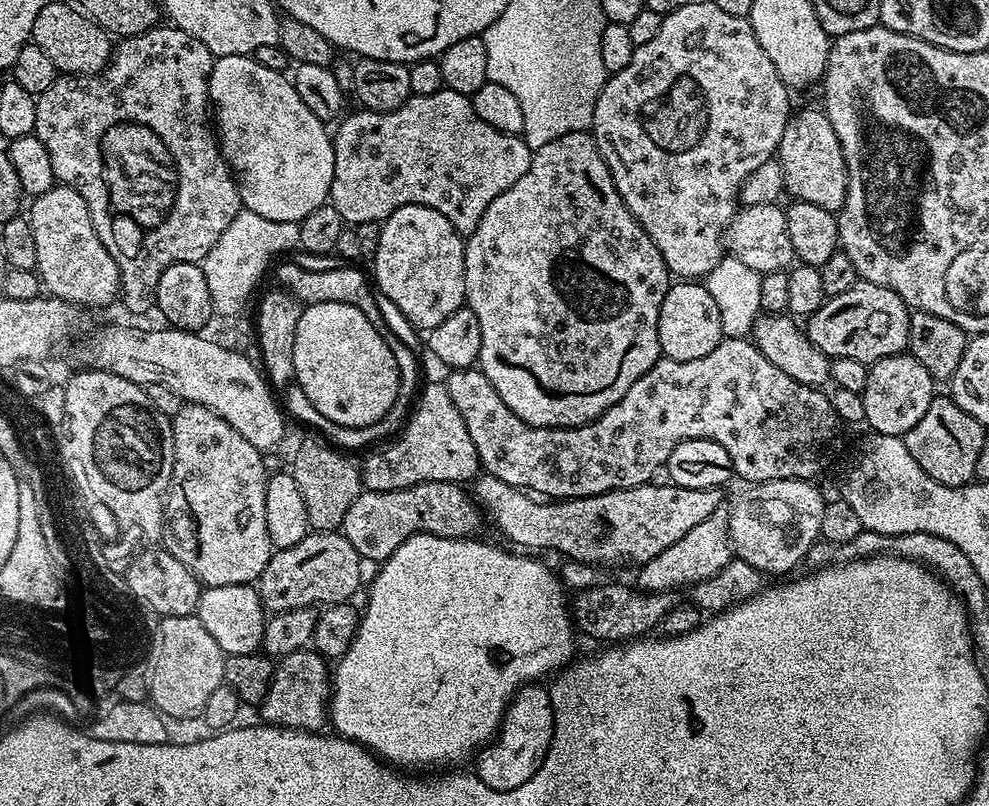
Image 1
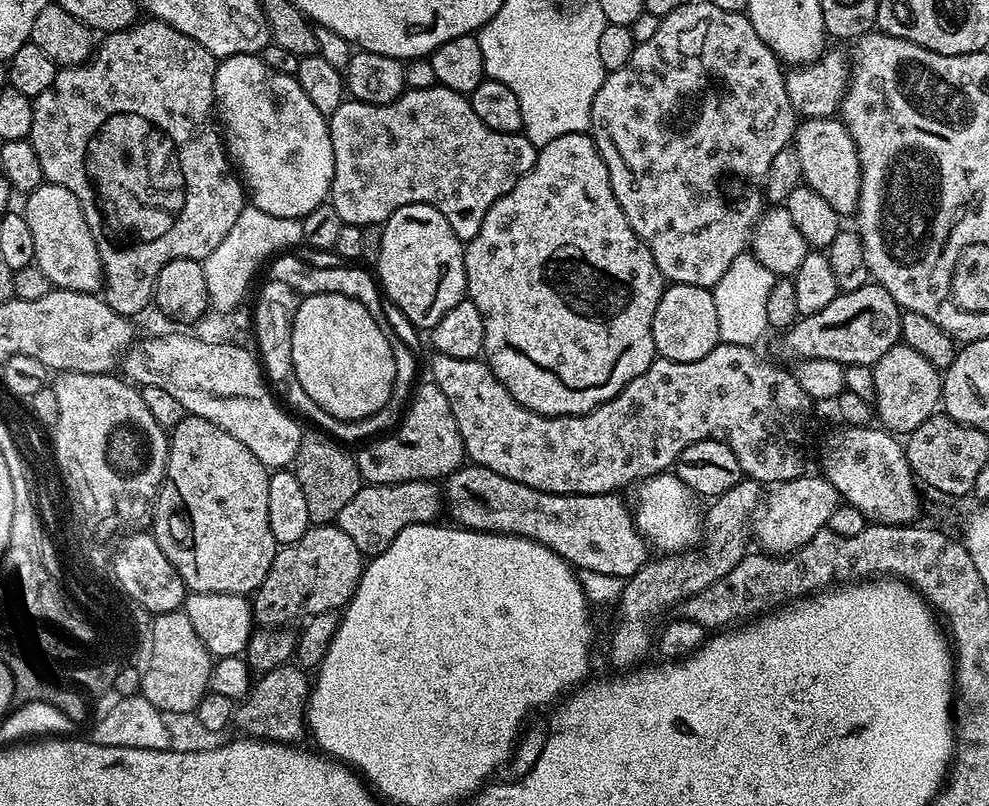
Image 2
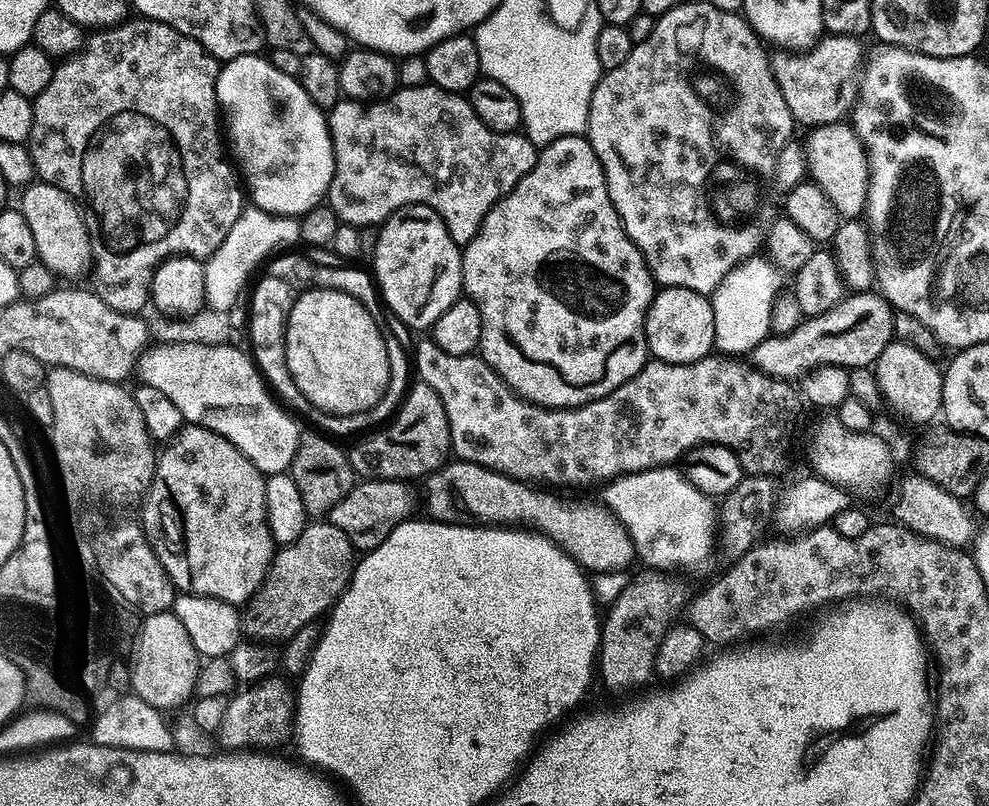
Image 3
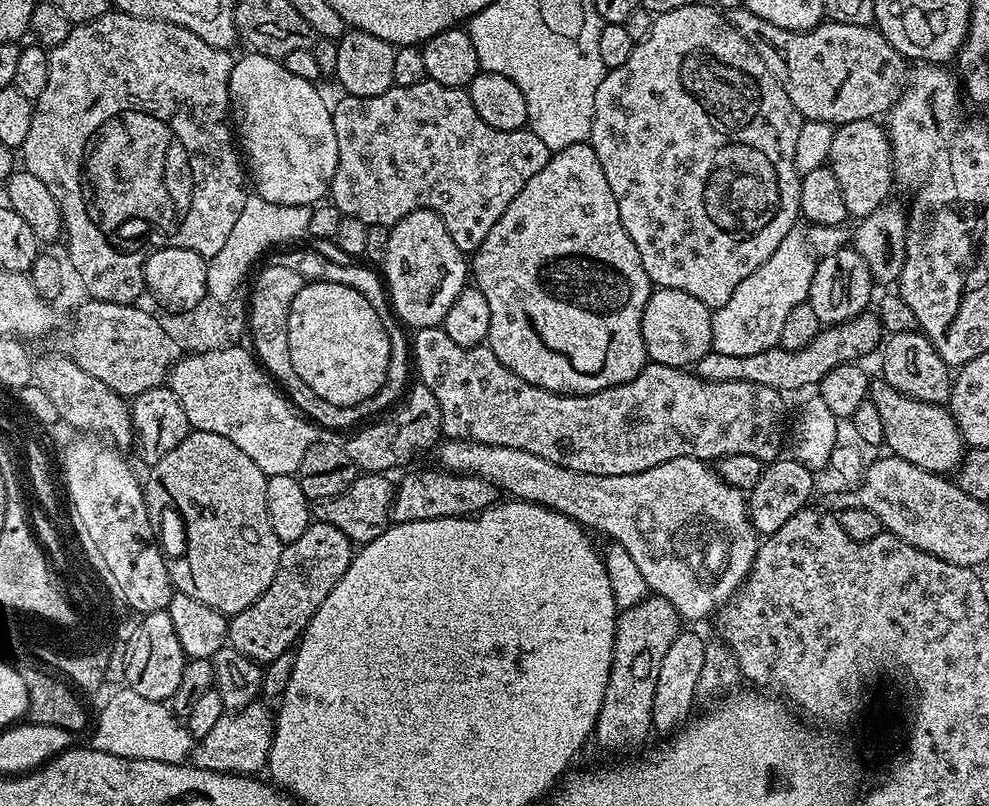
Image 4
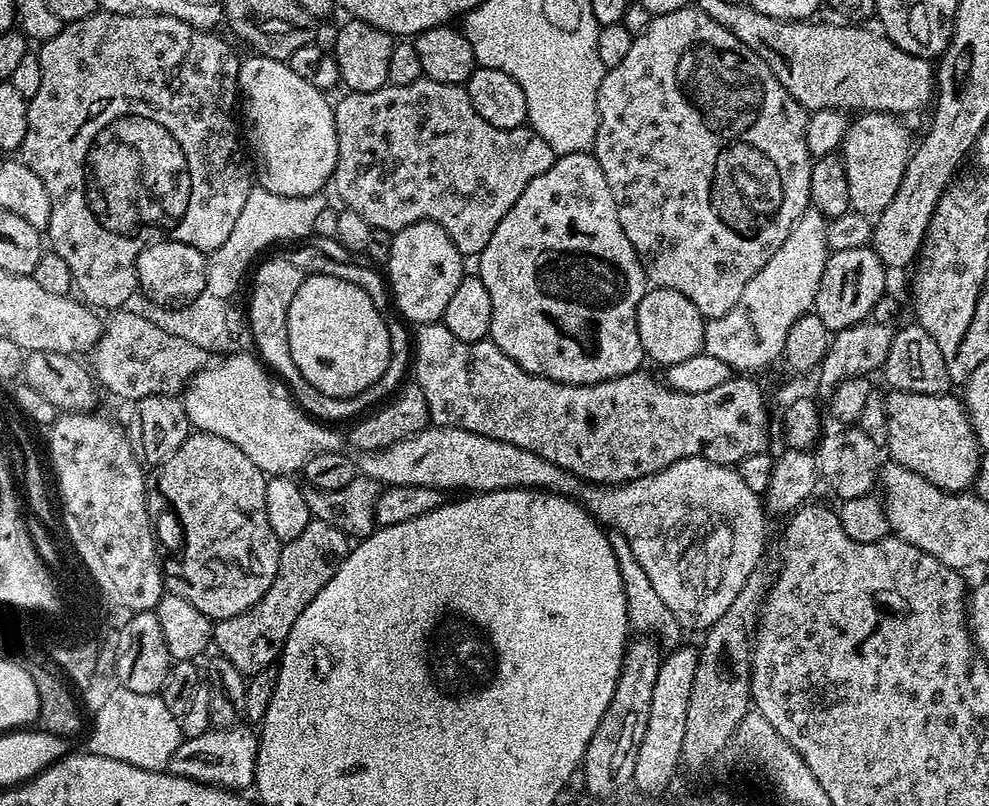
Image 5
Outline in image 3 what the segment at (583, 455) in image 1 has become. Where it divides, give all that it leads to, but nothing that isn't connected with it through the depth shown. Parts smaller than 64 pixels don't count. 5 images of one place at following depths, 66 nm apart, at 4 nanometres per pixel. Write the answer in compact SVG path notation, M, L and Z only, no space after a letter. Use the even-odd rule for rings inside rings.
M425 338L417 346L416 352L414 348L415 371L417 368L420 371L419 379L423 383L429 384L434 390L434 394L438 394L438 398L442 398L442 406L446 410L446 418L450 426L452 452L459 459L469 460L475 464L493 468L495 472L504 472L508 476L517 478L537 476L540 480L553 480L556 484L592 484L595 480L607 482L615 480L617 476L628 476L632 472L645 472L651 468L672 466L677 463L676 459L680 455L681 459L685 454L691 452L693 448L700 447L701 444L721 444L730 450L734 450L747 475L772 476L776 474L776 471L783 466L784 459L788 456L788 447L792 444L792 427L796 424L797 389L795 392L792 389L795 387L787 380L775 380L773 376L767 376L765 372L759 372L754 367L747 365L744 367L740 364L734 364L730 360L733 359L725 358L720 354L713 354L702 358L698 362L690 362L689 364L671 364L670 362L662 362L661 360L652 358L644 365L644 369L641 372L634 374L634 378L622 382L622 386L618 386L618 390L614 390L594 402L583 404L577 408L545 408L541 404L534 404L532 401L525 400L524 397L520 396L479 355L459 356L458 354L448 354L446 350L442 350L436 344L436 341L431 338Z

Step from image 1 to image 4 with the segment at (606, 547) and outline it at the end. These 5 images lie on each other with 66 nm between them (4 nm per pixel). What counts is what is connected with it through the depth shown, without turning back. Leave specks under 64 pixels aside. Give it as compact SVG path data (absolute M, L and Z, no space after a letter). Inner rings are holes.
M405 471L403 473L405 476L401 478L400 484L398 480L392 493L392 515L390 517L392 524L422 522L451 516L472 518L483 508L489 508L491 504L497 503L498 489L490 482L486 482L486 478L468 476L465 472L435 471Z

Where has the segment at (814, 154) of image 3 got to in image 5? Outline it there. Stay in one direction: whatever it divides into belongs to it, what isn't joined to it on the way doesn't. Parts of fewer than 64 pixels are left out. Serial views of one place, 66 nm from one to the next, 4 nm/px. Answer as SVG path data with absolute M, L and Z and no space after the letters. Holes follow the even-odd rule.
M866 112L857 115L849 123L842 145L842 159L846 170L846 186L850 190L851 211L860 212L869 218L879 217L886 210L886 206L890 206L890 198L898 194L898 186L904 177L910 155L908 128L900 120L903 119L899 115L890 112Z

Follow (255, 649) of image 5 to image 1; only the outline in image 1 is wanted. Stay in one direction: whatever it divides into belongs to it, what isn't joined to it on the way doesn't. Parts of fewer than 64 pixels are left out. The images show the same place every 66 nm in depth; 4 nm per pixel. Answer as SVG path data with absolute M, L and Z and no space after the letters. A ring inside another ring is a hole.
M309 531L302 542L289 548L273 551L266 570L262 570L254 587L260 593L265 613L275 614L294 611L299 608L343 604L351 601L356 591L361 591L362 581L359 576L361 556L343 534L343 531Z

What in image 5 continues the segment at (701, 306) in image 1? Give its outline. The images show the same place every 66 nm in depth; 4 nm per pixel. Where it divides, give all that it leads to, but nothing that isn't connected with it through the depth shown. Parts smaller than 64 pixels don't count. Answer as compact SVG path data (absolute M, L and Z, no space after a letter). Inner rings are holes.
M649 287L644 293L642 302L638 302L636 325L638 338L644 347L645 357L649 361L667 366L674 362L683 362L686 358L694 358L694 354L704 351L703 314L686 298L686 294L678 294L678 290Z

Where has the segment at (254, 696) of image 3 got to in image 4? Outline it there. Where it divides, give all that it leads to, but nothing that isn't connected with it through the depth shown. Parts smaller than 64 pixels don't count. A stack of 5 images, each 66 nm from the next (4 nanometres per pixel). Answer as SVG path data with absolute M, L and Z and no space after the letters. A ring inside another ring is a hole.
M253 702L225 714L217 724L193 747L191 763L197 768L214 770L225 774L256 774L267 765L270 746L272 745L272 729L274 727L274 712L270 707Z

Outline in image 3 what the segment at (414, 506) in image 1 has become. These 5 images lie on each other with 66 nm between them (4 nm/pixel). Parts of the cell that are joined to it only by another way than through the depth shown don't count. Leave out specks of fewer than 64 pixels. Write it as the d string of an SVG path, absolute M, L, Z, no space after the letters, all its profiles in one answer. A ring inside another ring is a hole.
M361 479L350 490L350 494L342 498L342 502L328 511L327 523L338 526L338 530L342 530L346 538L350 538L353 549L377 548L382 542L386 542L386 538L400 523L413 515L412 492L408 488L411 487L402 480Z

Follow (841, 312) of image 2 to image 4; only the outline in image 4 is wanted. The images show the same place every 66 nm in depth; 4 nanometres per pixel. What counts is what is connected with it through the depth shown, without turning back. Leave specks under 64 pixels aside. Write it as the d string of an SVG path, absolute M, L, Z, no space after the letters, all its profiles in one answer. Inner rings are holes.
M865 310L841 324L821 327L820 332L808 341L804 347L788 352L782 347L762 350L762 354L722 354L710 351L694 366L694 371L702 380L741 380L742 382L758 382L762 386L770 386L781 394L796 392L799 388L819 385L820 379L834 366L859 361L860 356L868 356L879 349L882 344L882 327L877 313Z

